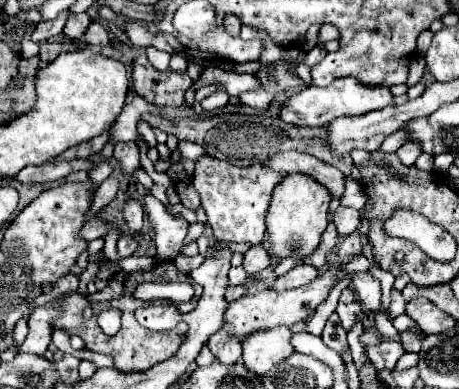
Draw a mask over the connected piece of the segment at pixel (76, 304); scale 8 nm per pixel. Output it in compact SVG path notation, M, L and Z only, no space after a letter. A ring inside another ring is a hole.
M73 294L73 296L67 296L63 298L63 314L61 318L55 320L55 328L65 328L71 336L79 336L85 346L93 352L99 352L99 354L109 354L113 356L115 360L115 368L119 372L131 372L131 370L147 370L163 360L167 360L169 356L173 356L173 352L177 352L177 348L181 346L181 340L185 340L185 322L177 324L173 330L169 332L151 332L143 326L139 326L139 322L135 320L135 308L141 308L141 306L147 306L147 302L139 302L135 298L131 298L129 294L125 294L123 298L119 300L111 300L111 302L97 302L97 304L89 304L85 300L85 296L81 294ZM85 306L91 306L93 308L93 318L83 318L83 308ZM103 308L121 308L123 312L123 326L121 330L115 334L115 336L105 336L97 324L97 314L103 312Z

